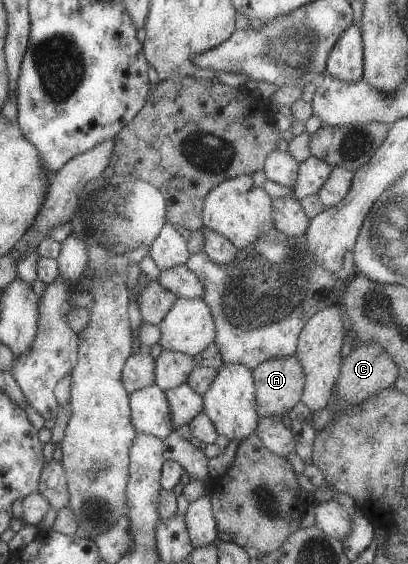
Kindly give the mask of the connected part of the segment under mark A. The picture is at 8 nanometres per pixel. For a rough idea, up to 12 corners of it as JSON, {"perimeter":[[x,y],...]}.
{"perimeter":[[295,354],[251,372],[259,417],[285,416],[300,401]]}

